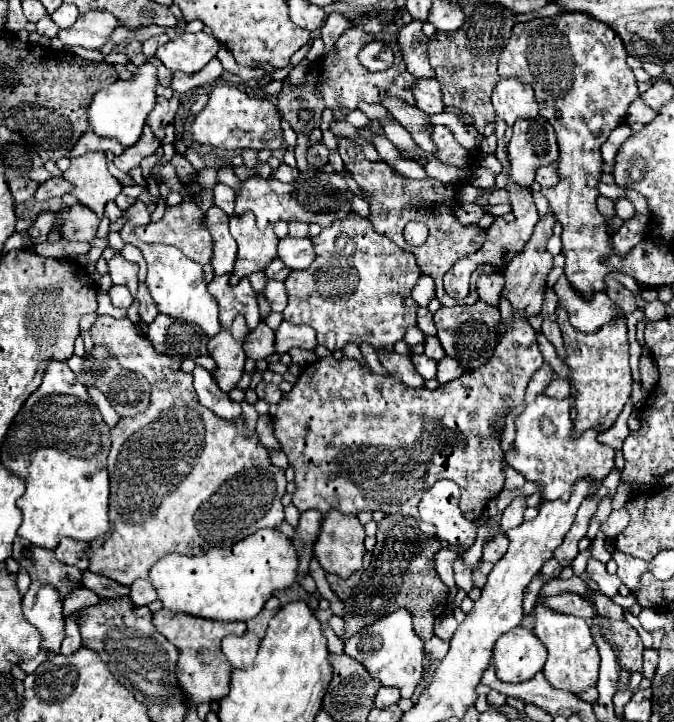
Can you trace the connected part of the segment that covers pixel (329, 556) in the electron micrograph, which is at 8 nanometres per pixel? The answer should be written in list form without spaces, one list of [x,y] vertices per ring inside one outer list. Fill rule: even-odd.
[[[330,511],[330,515],[324,515],[322,531],[314,545],[314,557],[318,557],[326,573],[336,573],[346,579],[362,567],[364,539],[364,525],[358,517]]]

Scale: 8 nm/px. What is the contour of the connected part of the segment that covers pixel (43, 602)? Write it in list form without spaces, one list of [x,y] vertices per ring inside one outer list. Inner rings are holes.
[[[32,583],[22,599],[22,613],[40,631],[40,647],[48,651],[50,659],[58,655],[64,639],[60,595],[56,595],[56,591],[52,591],[50,587],[40,587],[40,583]]]

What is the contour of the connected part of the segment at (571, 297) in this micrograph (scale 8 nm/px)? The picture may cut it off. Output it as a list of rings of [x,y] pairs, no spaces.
[[[560,275],[554,283],[554,291],[558,295],[560,307],[564,307],[570,317],[570,325],[578,331],[596,333],[604,323],[610,323],[616,315],[624,315],[622,309],[614,305],[606,293],[596,293],[590,301],[580,299],[578,295],[574,295],[576,291],[572,291],[572,285],[568,283],[568,279],[564,279],[564,275]]]

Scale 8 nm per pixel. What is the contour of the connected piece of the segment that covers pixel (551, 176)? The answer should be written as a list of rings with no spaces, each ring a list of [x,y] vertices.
[[[542,167],[536,175],[536,181],[542,185],[542,187],[554,187],[558,183],[558,173],[552,169],[552,167]]]

